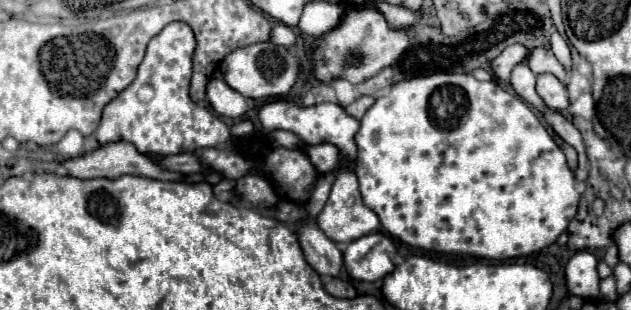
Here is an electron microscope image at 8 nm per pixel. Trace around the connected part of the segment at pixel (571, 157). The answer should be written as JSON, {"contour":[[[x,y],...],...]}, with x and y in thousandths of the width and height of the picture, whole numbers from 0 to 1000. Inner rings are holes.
{"contour":[[[875,432],[875,439],[878,439],[878,452],[881,452],[881,465],[891,477],[891,490],[897,497],[900,535],[903,535],[906,548],[913,548],[913,503],[916,503],[916,497],[913,497],[913,484],[910,484],[906,471],[900,471],[900,465],[897,465],[897,458],[894,458],[894,452],[884,439],[884,432]]]}

